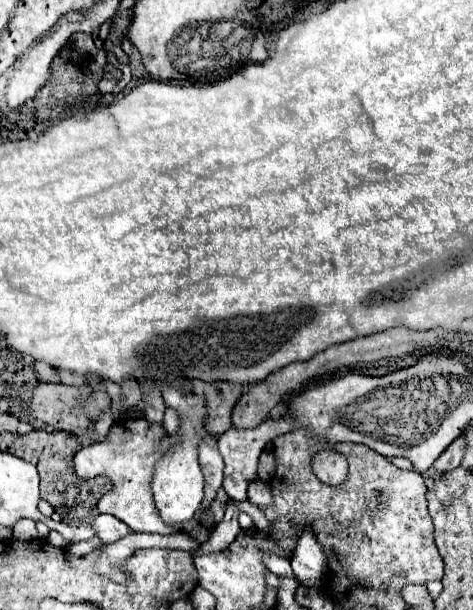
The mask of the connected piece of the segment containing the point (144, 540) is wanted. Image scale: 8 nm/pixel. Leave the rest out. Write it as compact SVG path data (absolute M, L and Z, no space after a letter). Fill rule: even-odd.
M131 532L127 538L115 542L115 544L105 544L101 548L101 554L97 558L95 570L101 574L111 576L119 584L127 584L128 576L121 567L124 566L125 558L131 556L137 548L179 548L179 550L195 550L199 544L193 538L187 538L185 534L171 534L171 536L161 536L161 534L135 534Z

